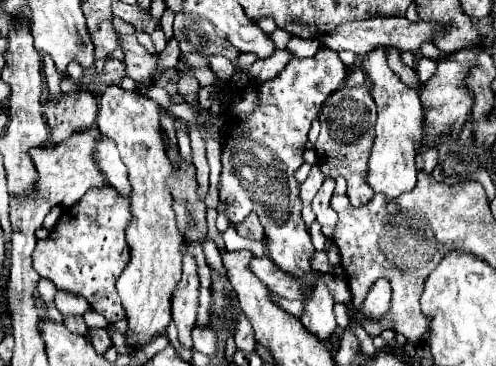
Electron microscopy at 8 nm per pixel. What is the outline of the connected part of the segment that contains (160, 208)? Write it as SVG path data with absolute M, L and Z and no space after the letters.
M108 86L100 96L98 130L112 138L120 150L120 158L128 168L132 184L132 224L126 230L130 246L130 262L120 274L116 288L122 298L122 306L128 318L128 344L144 346L154 334L164 334L172 320L170 300L182 274L180 244L182 236L178 230L176 214L172 210L172 194L168 178L174 172L158 122L158 102L140 96L136 90L124 90L122 86Z

